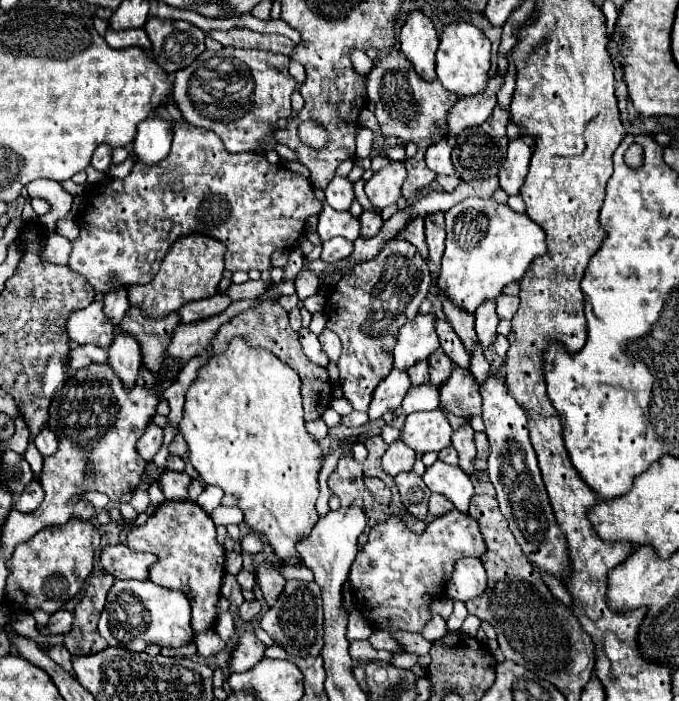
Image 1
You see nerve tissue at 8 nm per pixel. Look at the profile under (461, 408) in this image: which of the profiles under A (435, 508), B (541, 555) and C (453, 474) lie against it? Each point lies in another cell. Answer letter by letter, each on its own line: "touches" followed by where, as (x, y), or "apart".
A: apart
B: touches (481, 399)
C: apart

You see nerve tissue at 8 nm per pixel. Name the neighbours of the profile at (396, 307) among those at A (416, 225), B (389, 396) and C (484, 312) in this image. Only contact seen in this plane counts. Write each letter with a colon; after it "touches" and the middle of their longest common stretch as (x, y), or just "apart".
A: touches (415, 247)
B: touches (376, 387)
C: apart

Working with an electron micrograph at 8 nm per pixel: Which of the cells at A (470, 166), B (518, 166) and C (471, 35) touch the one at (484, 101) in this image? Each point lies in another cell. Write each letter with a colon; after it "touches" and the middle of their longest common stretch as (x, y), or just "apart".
A: touches (479, 124)
B: apart
C: touches (477, 92)

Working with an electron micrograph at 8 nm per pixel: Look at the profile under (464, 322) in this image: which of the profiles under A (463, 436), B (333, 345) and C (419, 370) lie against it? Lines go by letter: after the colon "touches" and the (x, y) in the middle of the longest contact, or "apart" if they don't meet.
A: apart
B: apart
C: apart

